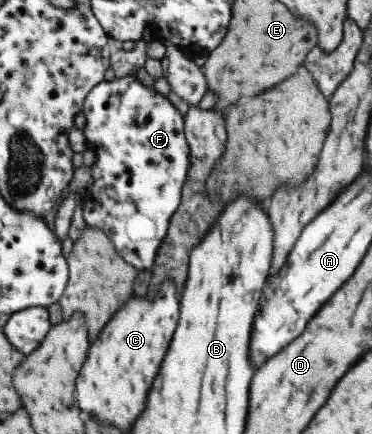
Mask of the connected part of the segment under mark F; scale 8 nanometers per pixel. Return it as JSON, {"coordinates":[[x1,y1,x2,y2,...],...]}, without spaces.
{"coordinates":[[132,74,119,78,115,77,110,81,102,80,99,84,94,85,84,98,81,112,84,114,84,127,81,130,84,134,85,144,96,158,96,161,94,161,91,166,92,184,80,195,84,224,90,227,97,227,98,230,104,232,108,236,109,241,112,242,115,252,133,268,136,268,138,271,144,269,151,271,156,250,166,235,166,228,168,227,170,216,175,212,175,209,180,203,182,184,186,179,188,171,188,153,190,153,190,151,183,132,183,115,180,115,180,112,170,103,170,100,166,96,162,96,156,92,152,86,144,86,136,76]]}

